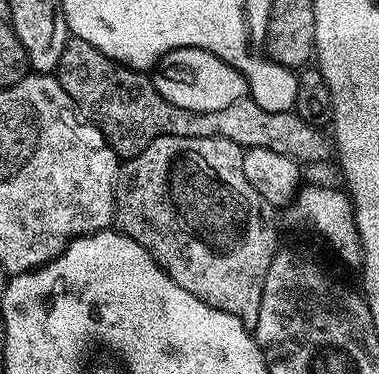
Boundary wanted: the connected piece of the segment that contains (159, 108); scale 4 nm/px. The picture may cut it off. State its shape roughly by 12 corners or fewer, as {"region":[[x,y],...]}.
{"region":[[69,37],[55,77],[121,160],[159,136],[325,162],[331,142],[249,96],[179,108],[148,73]]}

